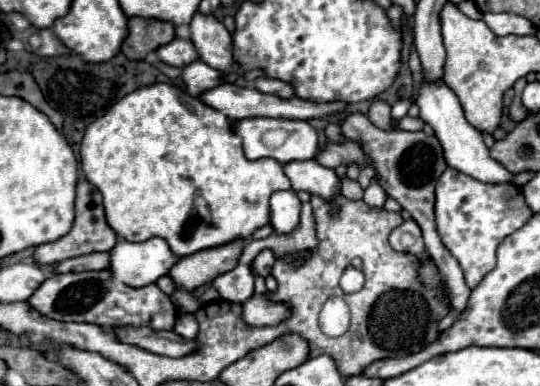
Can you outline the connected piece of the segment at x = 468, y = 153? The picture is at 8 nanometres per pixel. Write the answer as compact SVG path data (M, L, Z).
M423 80L421 92L417 98L417 106L421 110L419 116L435 130L435 136L439 138L439 142L443 146L445 160L451 168L455 168L475 180L481 180L481 182L491 182L491 184L511 182L513 174L507 172L501 164L495 164L495 160L491 160L489 148L485 146L481 132L467 122L467 118L463 114L463 106L451 88L447 88L443 82L429 84Z

